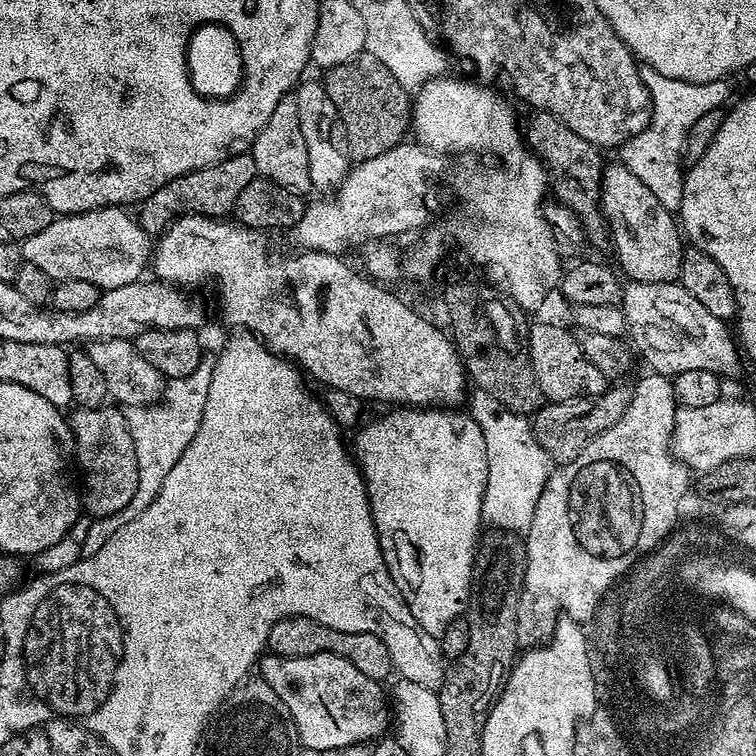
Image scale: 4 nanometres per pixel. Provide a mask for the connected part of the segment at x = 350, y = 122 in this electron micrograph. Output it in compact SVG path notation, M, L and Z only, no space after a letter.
M361 54L350 62L342 62L342 66L334 66L323 73L322 83L346 130L348 154L353 161L386 154L386 150L398 146L410 132L410 94L378 58Z

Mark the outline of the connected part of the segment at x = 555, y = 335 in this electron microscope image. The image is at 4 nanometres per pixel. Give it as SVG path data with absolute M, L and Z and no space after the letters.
M533 323L529 327L530 362L533 363L534 376L541 387L543 399L553 404L597 396L606 387L602 370L598 370L598 366L594 366L594 362L582 354L577 333L572 332L567 332L560 324Z

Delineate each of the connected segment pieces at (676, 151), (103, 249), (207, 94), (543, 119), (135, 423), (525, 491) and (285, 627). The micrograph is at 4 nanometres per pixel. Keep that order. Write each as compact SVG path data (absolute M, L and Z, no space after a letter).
M645 67L642 72L644 85L652 99L652 117L648 128L642 134L632 136L618 149L619 163L625 164L631 172L638 174L646 186L666 206L670 213L679 213L682 202L684 178L682 161L684 160L684 143L686 134L690 134L690 126L702 118L710 110L724 108L733 99L731 79L714 82L684 82L678 78L666 78L666 74L658 74L658 70Z
M117 206L57 215L46 230L22 242L23 259L38 266L53 282L94 282L101 290L135 284L145 275L144 268L146 272L149 267L154 240L142 230L139 219L131 220L124 212L127 211Z
M203 19L190 30L186 38L186 70L192 79L194 94L207 100L230 102L242 95L242 86L249 78L247 60L240 40L224 20Z
M539 110L531 113L533 116L526 124L526 142L540 157L544 171L548 173L551 195L556 195L561 205L571 209L579 219L583 231L588 232L588 238L596 248L612 248L612 238L604 210L600 206L600 184L604 180L606 160L603 160L601 149L596 148L586 138L574 134L566 122L562 122L554 114Z
M205 354L198 362L198 370L194 370L194 374L186 374L182 378L165 383L159 402L134 406L124 412L126 422L130 426L130 438L134 438L134 454L138 454L138 490L134 490L130 506L126 506L115 516L101 516L91 521L92 525L85 530L84 541L80 544L81 557L98 554L98 550L106 546L106 538L110 538L114 530L138 518L138 514L142 514L142 510L146 510L146 506L154 502L158 490L162 490L162 482L166 482L166 474L170 474L174 462L182 458L182 450L186 450L194 434L198 434L202 410L206 410L206 394L210 394L210 378L214 378L215 365L216 356Z
M479 390L473 391L473 393L473 396L472 393L470 396L470 404L472 400L470 414L474 418L474 422L478 422L482 434L486 438L488 473L486 474L486 490L482 498L482 517L487 523L488 520L492 523L489 525L493 529L517 534L527 533L528 527L534 519L534 506L537 505L538 498L547 482L547 457L544 457L544 453L540 452L536 436L532 432L532 421L527 415L524 416L508 410L497 399L492 398L490 394Z
M291 616L275 624L268 635L267 651L282 658L310 658L310 654L334 654L358 666L358 670L362 670L366 678L381 682L387 681L387 676L391 677L394 672L390 650L386 650L386 642L382 642L382 638L372 632L334 630L330 626L322 626L322 622L314 618L305 616Z

